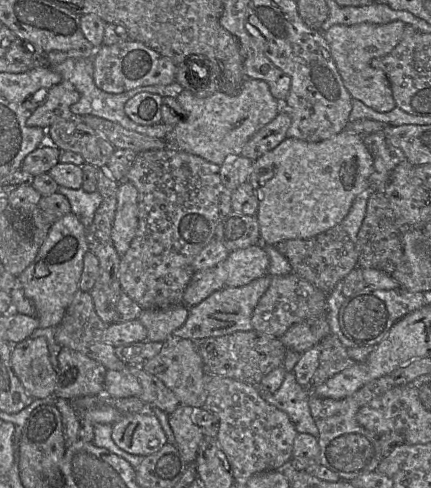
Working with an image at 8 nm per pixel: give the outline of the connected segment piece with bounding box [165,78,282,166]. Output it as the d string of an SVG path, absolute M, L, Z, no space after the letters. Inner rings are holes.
M246 78L235 94L218 90L201 98L183 89L176 99L186 116L166 136L168 148L188 152L218 166L241 154L246 142L282 110L282 103L273 97L268 84L252 78Z

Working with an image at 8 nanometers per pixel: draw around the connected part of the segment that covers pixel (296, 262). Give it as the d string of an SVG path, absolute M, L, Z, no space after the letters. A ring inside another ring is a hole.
M341 224L308 239L290 239L273 245L288 260L292 273L307 280L327 296L339 281L358 266L355 244Z

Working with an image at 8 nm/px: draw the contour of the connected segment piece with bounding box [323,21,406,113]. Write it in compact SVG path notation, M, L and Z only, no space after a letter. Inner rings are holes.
M402 21L387 24L334 25L323 32L347 91L354 99L360 100L377 112L389 112L396 107L396 103L386 74L381 69L374 68L372 60L389 54L397 46L405 26Z

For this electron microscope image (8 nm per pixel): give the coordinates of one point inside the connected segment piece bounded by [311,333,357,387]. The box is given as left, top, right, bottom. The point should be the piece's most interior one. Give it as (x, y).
(333, 359)

